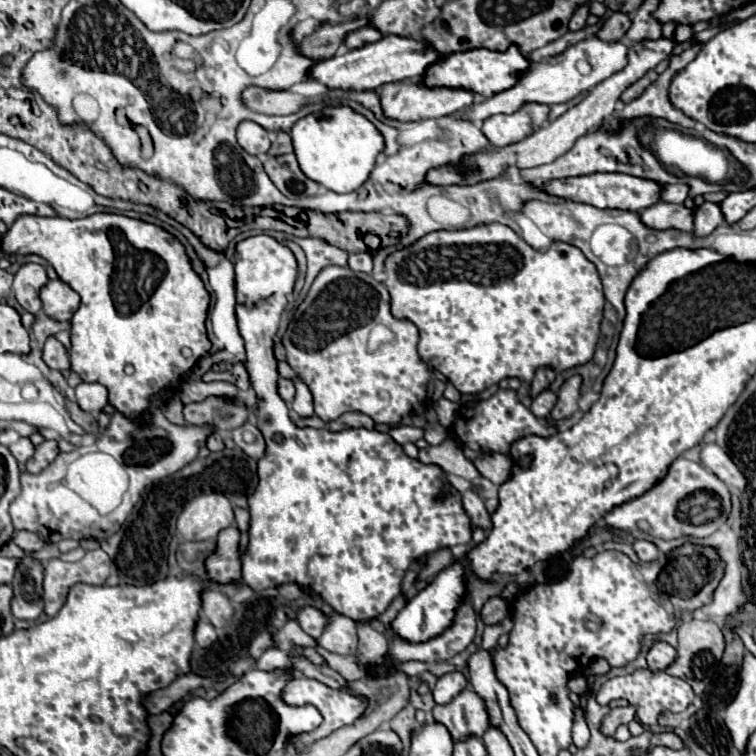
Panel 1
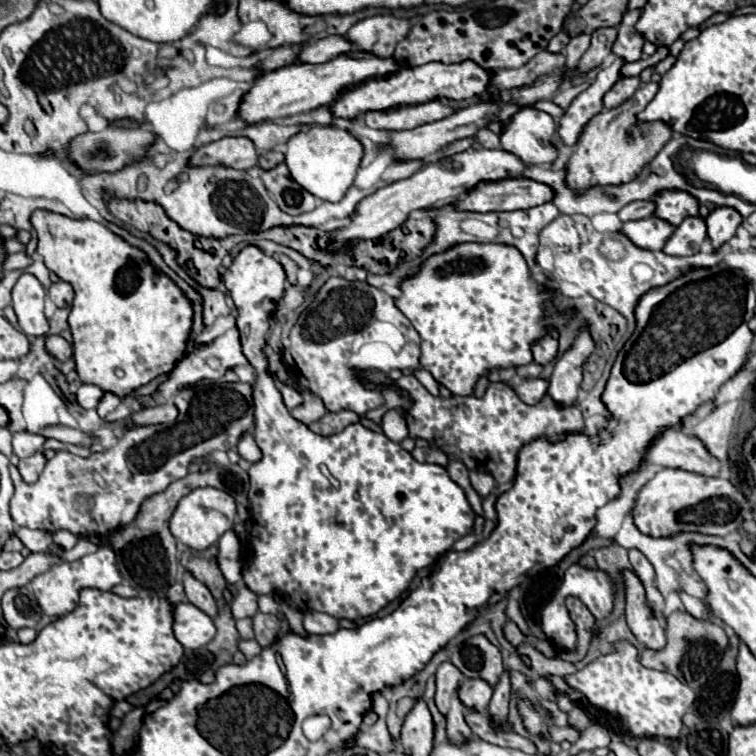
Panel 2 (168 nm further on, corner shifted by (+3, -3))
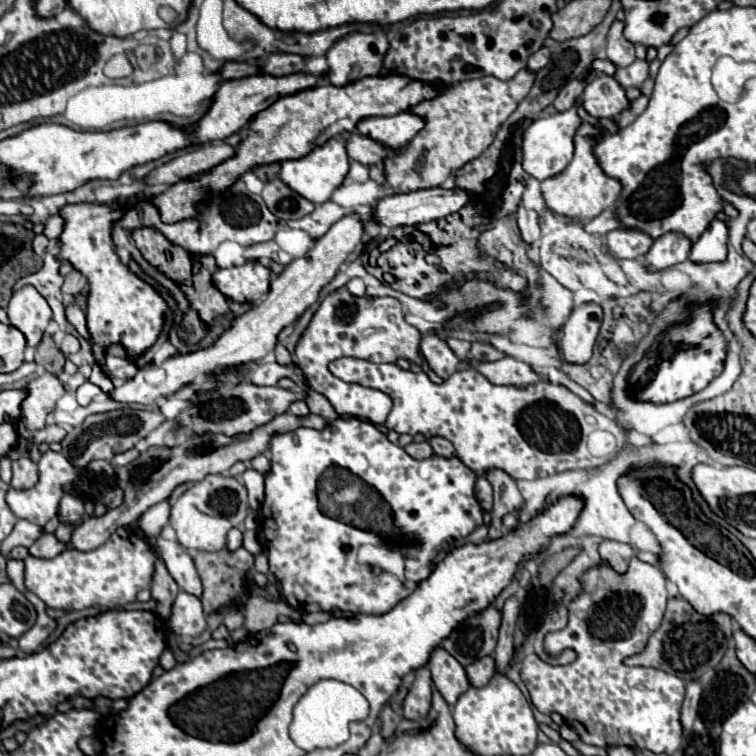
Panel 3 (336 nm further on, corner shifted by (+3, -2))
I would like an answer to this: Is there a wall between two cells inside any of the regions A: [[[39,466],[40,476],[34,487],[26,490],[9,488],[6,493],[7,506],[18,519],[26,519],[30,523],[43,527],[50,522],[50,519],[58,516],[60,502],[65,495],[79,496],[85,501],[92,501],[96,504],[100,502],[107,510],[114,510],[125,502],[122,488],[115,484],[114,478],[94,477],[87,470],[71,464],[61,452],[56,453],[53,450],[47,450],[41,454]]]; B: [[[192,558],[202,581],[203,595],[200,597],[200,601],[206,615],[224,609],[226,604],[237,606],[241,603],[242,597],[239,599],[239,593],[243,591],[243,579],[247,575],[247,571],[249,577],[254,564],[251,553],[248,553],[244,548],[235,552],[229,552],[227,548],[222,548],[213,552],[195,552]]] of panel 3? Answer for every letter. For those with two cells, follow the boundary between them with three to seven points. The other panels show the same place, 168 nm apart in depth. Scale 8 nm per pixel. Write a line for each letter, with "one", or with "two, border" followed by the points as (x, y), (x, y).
A: one
B: one

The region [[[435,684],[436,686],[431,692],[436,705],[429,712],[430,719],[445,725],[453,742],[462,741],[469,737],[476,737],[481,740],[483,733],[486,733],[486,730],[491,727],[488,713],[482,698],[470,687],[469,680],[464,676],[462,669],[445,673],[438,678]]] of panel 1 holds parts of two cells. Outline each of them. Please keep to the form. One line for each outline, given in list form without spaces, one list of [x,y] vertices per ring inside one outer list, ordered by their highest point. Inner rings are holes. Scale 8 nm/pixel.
[[[462,669],[445,673],[439,677],[436,686],[431,691],[436,704],[444,705],[453,701],[465,687],[470,686],[469,680],[464,676]]]
[[[470,686],[465,687],[450,703],[436,704],[429,717],[445,725],[453,742],[469,737],[481,740],[483,733],[491,727],[482,698]]]

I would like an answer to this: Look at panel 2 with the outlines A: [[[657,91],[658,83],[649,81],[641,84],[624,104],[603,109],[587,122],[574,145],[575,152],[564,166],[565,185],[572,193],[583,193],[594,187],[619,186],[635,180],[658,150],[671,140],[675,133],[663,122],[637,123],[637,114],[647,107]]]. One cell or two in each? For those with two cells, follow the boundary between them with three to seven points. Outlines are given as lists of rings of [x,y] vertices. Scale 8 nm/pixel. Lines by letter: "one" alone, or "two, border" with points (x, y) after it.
A: one

